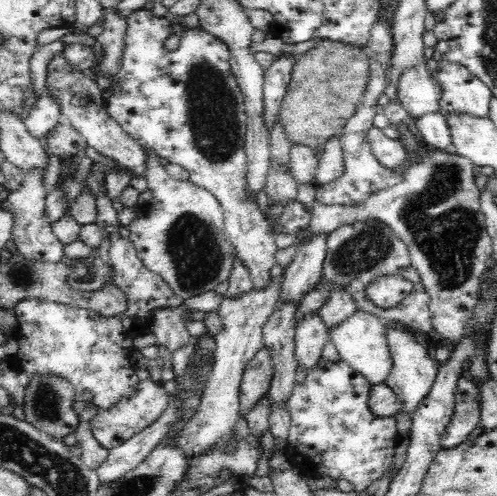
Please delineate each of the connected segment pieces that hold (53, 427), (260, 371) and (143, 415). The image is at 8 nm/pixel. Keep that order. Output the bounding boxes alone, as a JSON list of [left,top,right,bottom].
[[22,373,80,440],[238,346,273,417],[89,377,171,450]]

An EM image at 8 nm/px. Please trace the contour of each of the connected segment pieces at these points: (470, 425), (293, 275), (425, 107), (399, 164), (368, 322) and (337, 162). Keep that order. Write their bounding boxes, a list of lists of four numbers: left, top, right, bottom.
[[441,374,481,450],[279,233,328,302],[398,63,441,118],[368,128,406,170],[329,309,391,386],[314,135,345,186]]

